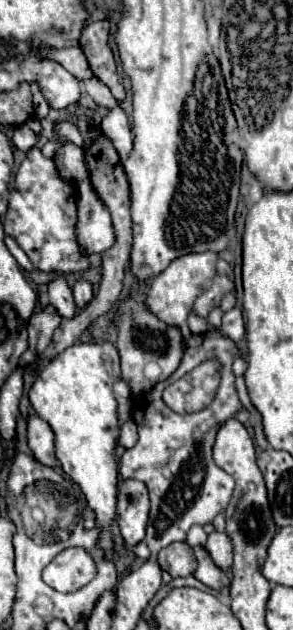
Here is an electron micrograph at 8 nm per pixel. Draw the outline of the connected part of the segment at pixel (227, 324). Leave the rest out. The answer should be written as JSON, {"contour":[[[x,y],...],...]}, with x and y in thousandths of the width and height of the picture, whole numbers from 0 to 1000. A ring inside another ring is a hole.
{"contour":[[[795,487],[788,494],[775,494],[761,500],[761,513],[754,513],[754,525],[795,538],[795,541],[823,541],[829,532],[836,532],[836,513],[829,513],[829,500],[823,500],[823,490]]]}

